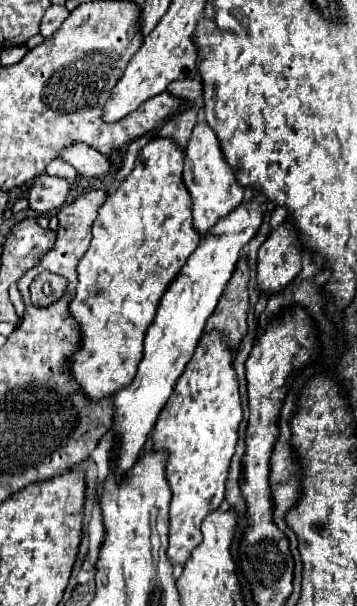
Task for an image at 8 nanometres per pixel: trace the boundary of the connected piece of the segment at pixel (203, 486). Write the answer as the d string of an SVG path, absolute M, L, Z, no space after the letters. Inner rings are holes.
M203 334L183 378L179 378L179 386L175 386L175 394L171 394L171 402L167 402L151 432L149 448L167 452L165 476L173 492L167 558L173 566L185 566L193 548L201 542L201 522L225 500L229 462L235 454L237 428L243 420L231 358L221 334Z

